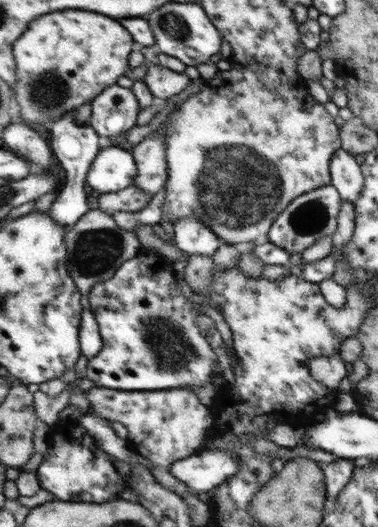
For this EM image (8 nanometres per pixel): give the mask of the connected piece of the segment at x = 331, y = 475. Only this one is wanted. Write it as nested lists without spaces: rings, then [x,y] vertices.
[[[334,458],[332,462],[322,466],[327,485],[327,501],[324,509],[330,511],[334,510],[340,491],[346,487],[355,466],[348,458]]]

